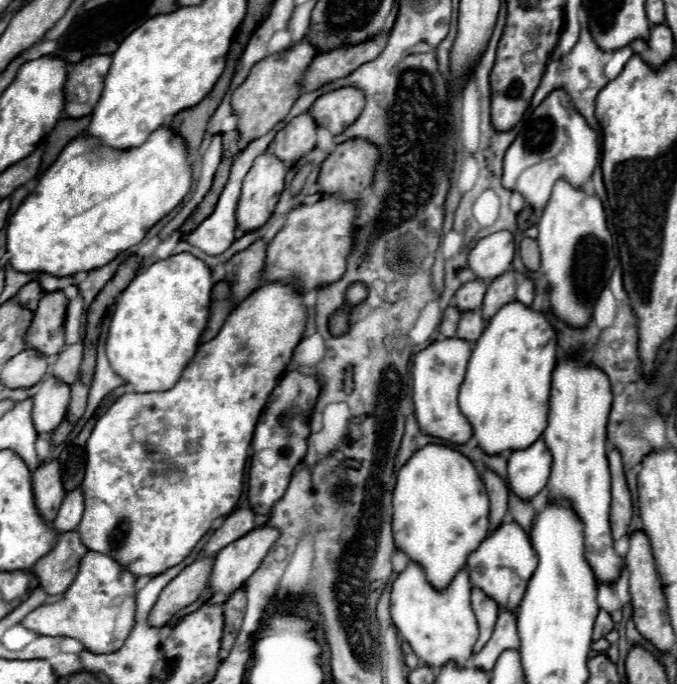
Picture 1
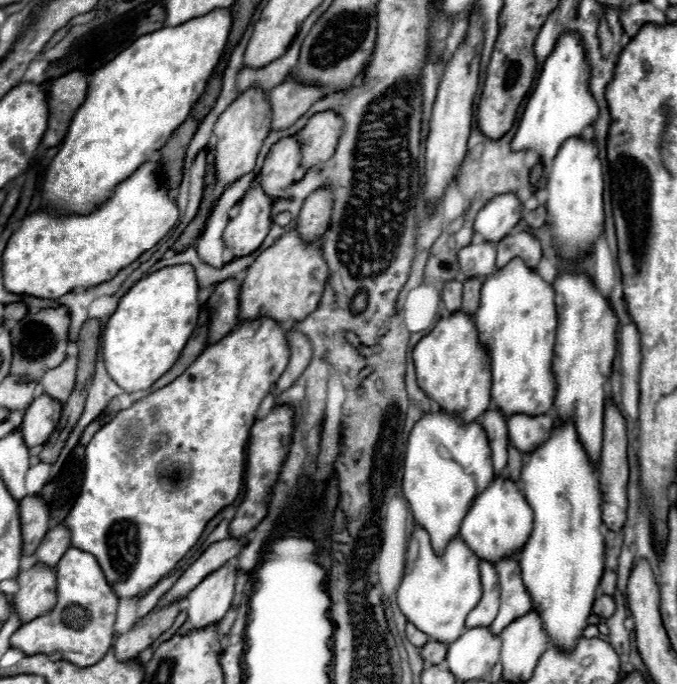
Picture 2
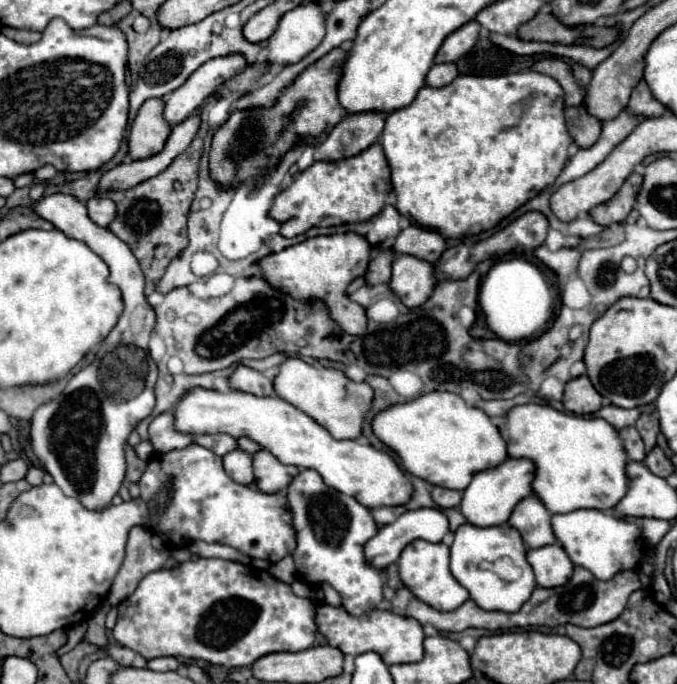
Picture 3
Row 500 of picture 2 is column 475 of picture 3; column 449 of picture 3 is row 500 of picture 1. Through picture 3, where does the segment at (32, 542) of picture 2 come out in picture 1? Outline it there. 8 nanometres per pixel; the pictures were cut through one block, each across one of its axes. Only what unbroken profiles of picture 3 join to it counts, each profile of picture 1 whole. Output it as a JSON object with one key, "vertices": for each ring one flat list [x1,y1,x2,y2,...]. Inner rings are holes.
{"vertices":[[50,460,40,464,32,472,32,488,34,488,34,498,40,514,44,516,44,520,52,522,66,496,62,474,60,474,60,462]]}

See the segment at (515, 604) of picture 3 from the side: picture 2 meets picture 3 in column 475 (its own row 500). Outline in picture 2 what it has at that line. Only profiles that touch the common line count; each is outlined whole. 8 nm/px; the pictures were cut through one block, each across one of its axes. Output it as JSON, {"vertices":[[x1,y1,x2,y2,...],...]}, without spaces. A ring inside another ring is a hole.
{"vertices":[[572,424,554,426,548,442,538,450,528,454,526,464,522,466,520,490,534,512,534,528,530,540,520,552,520,570,522,582,532,598,534,610,540,614,542,628,548,634,548,642,564,652,572,652,576,642,582,638,584,628,588,626,588,616,596,600,596,590,604,574,604,538,600,534,602,526,602,494,600,494,600,472,596,472,578,440,578,434]]}

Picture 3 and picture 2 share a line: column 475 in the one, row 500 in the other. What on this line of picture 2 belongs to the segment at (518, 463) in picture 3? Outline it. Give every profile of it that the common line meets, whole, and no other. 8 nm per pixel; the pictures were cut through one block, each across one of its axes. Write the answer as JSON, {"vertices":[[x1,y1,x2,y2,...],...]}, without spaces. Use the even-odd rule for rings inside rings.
{"vertices":[[496,478,482,496,478,496,460,526,460,538,466,546,490,564,498,564,500,558,518,556,532,534,532,510,524,500,520,488,508,478]]}

